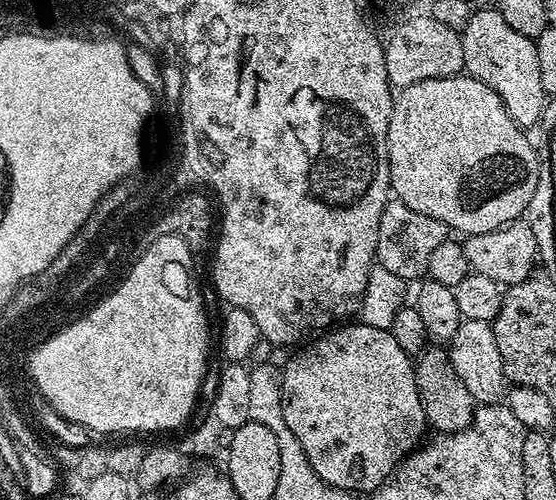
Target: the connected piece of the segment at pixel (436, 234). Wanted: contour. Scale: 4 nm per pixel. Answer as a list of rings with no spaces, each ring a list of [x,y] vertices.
[[[390,199],[383,207],[383,215],[379,215],[376,264],[391,271],[391,275],[399,275],[399,279],[407,283],[416,282],[426,276],[427,262],[439,248],[439,243],[450,240],[450,237],[450,229],[439,223],[439,219],[431,219],[431,215],[419,215],[419,211],[411,211],[407,203]]]

